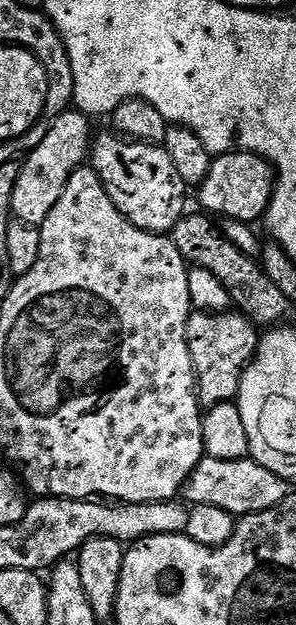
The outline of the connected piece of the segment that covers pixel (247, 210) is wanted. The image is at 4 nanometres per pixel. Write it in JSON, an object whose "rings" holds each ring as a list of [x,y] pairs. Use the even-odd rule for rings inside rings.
{"rings":[[[231,149],[226,155],[212,158],[211,168],[203,182],[198,184],[199,203],[204,212],[224,219],[254,224],[259,214],[268,210],[273,190],[273,167],[260,155],[252,151]]]}

